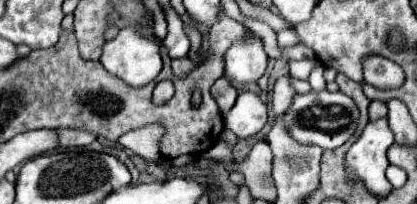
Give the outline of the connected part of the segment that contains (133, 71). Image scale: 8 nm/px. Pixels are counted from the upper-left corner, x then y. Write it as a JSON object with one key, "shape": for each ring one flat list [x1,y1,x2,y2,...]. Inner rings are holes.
{"shape":[[147,19,147,21,143,21,143,23,135,23,135,25,131,25,131,27,123,27,123,29,117,33,115,39,111,39,111,41,107,41,107,43,103,45,103,55,101,55,103,67,105,67,111,75,119,77,121,81,125,81,125,83,131,85,131,87,143,87,143,85,151,83,151,81,159,75,159,71,161,71,161,67,163,67,161,55,159,55,159,43,157,43,157,41,151,41,151,39,145,39,145,37,141,37,141,35,135,33,141,25,153,25,153,21]]}

